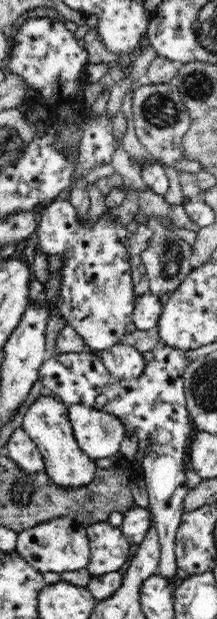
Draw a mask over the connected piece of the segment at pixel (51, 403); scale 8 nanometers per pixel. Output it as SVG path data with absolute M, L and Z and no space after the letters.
M43 391L40 399L36 400L24 415L23 428L38 446L44 459L45 473L50 480L64 488L77 488L94 481L97 466L78 445L68 413L66 404Z

